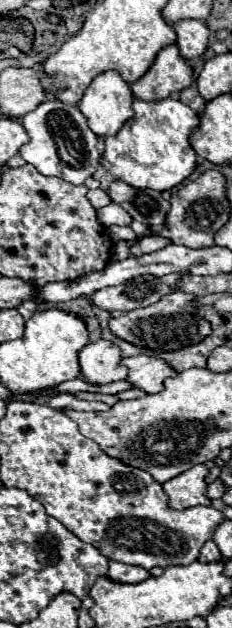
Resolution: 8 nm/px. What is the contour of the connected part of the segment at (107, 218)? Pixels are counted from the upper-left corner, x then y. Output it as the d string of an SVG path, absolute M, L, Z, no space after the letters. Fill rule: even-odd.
M115 202L103 206L97 210L97 220L109 228L109 226L129 226L131 224L131 216Z

